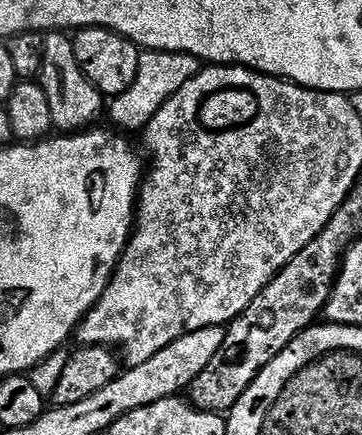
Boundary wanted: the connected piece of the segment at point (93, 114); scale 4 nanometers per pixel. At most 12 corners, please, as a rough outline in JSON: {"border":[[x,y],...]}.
{"border":[[65,31],[45,33],[36,83],[59,133],[103,118]]}

